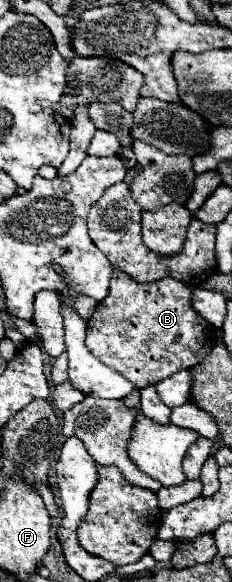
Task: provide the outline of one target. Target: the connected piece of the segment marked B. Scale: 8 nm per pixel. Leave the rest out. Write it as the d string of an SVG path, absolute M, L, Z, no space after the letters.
M114 270L110 294L88 320L86 348L138 388L156 384L180 368L200 364L216 344L214 326L192 308L192 290L174 278L138 284Z

